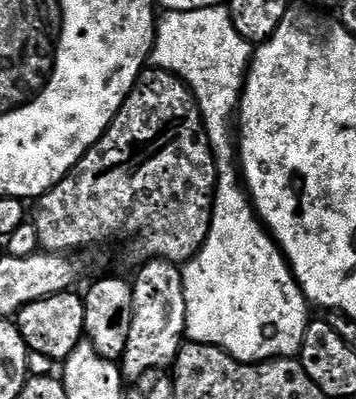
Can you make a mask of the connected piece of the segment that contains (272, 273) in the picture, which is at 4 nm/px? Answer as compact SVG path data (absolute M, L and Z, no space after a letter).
M217 167L211 232L201 251L191 261L184 263L183 288L187 304L185 338L188 341L225 350L240 362L267 362L270 358L292 358L300 355L303 336L311 321L311 306L289 269L281 247L274 242L265 223L258 218L238 167Z

